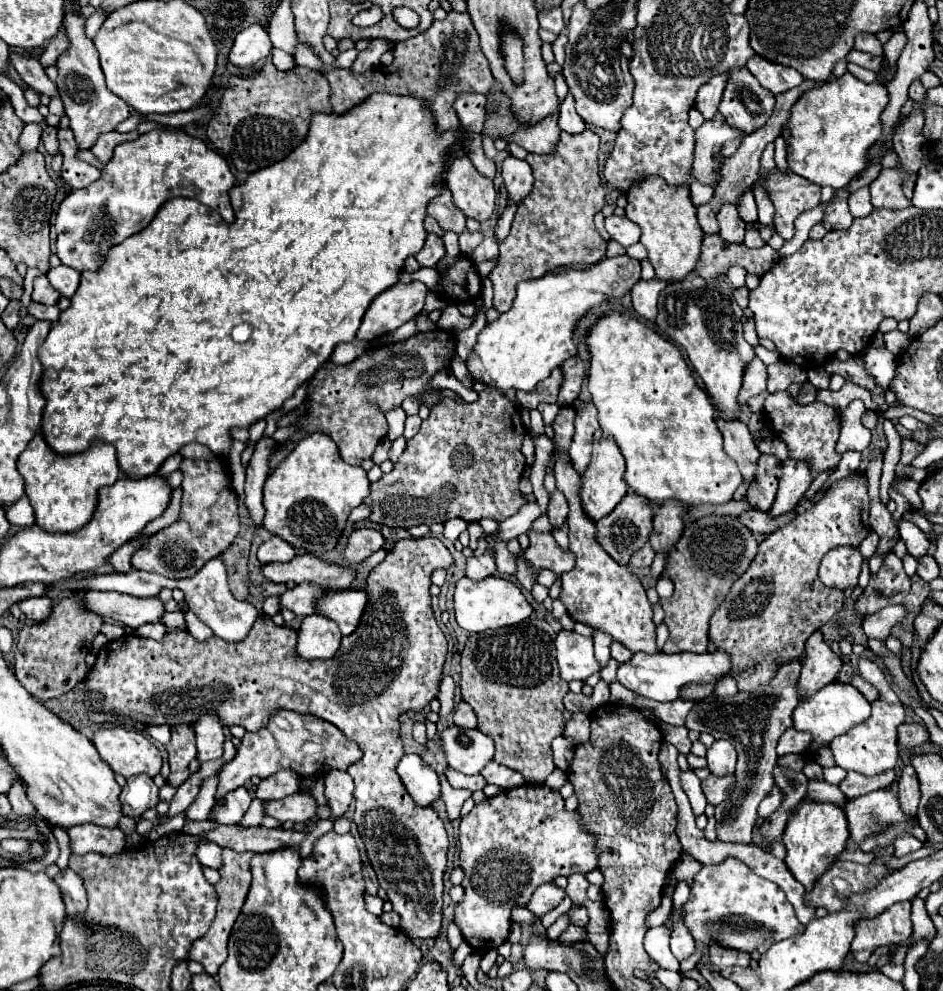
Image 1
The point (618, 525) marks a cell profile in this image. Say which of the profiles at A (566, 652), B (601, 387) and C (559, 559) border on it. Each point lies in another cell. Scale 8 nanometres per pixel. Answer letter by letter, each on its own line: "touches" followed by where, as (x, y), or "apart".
A: apart
B: touches (639, 495)
C: apart

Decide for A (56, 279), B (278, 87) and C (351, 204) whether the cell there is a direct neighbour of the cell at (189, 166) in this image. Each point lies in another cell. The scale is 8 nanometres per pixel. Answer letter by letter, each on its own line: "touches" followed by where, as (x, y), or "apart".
A: touches (72, 267)
B: touches (222, 154)
C: touches (158, 210)

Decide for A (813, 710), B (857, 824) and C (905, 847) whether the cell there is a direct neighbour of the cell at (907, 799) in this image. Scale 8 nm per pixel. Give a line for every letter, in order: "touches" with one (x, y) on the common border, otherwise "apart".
A: apart
B: touches (902, 808)
C: apart

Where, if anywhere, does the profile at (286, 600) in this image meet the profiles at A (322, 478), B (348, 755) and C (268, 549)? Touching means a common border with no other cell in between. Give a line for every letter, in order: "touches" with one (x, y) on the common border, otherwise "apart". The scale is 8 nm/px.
A: apart
B: apart
C: apart

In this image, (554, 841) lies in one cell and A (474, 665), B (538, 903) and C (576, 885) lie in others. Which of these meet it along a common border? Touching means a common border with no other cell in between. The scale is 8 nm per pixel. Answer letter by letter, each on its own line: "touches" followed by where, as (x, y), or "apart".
A: touches (534, 783)
B: touches (534, 891)
C: touches (576, 872)

